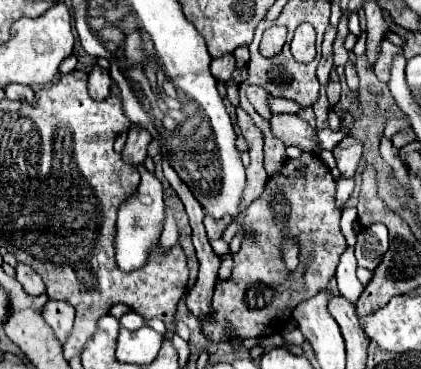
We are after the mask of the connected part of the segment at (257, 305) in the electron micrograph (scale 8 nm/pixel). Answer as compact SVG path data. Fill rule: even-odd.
M303 152L299 158L285 160L279 166L279 170L267 178L261 196L253 200L245 212L243 224L247 224L245 226L247 236L241 242L241 250L233 254L233 262L235 262L233 274L231 278L215 286L213 304L211 304L213 306L211 320L207 320L207 316L203 318L201 330L209 342L229 342L231 336L233 338L255 338L255 336L263 338L269 334L279 334L289 324L293 308L301 300L311 298L315 292L319 292L319 288L325 288L329 284L329 280L335 276L341 254L347 250L347 240L339 226L343 208L337 208L335 188L337 184L329 168L325 168L325 164L321 162L317 154L309 154L309 152ZM283 238L293 238L299 242L299 266L295 272L289 272L281 258ZM227 324L231 324L231 330L233 330L231 336L227 334Z

